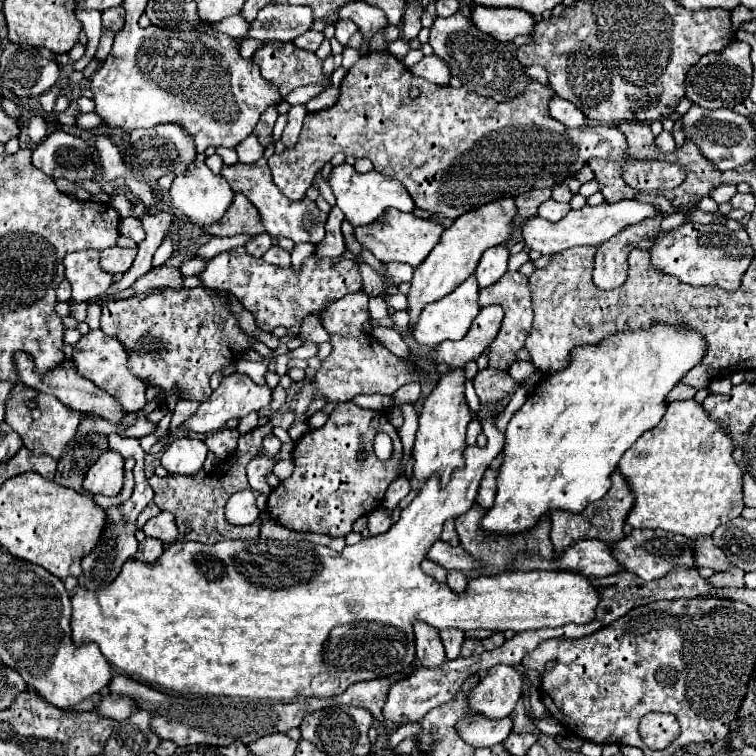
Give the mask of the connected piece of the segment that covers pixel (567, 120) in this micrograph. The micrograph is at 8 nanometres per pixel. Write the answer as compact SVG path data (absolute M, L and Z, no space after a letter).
M554 95L550 99L548 113L554 115L554 119L558 119L566 127L582 127L588 123L588 119L582 115L582 111L578 111L578 107L574 107L574 103L570 103L558 95Z

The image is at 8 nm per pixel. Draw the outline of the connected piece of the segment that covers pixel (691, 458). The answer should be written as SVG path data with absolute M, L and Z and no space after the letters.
M694 399L672 401L666 409L662 421L646 431L620 459L620 473L626 477L632 493L636 495L636 505L628 515L628 523L638 529L664 529L680 533L684 537L692 535L712 535L716 527L726 525L730 519L740 517L744 509L742 501L742 471L732 457L734 441L722 425L704 411L702 403Z

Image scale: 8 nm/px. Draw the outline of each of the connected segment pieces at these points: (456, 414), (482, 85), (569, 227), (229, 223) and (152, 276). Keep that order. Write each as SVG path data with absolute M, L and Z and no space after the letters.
M450 369L440 377L432 393L424 399L422 409L418 413L418 433L414 441L414 477L428 479L430 475L438 473L442 485L450 481L450 475L460 463L464 463L464 449L466 449L466 427L472 421L470 407L464 397L464 369Z
M458 11L458 15L446 19L438 17L434 21L430 29L430 45L434 49L434 55L450 67L450 73L458 77L464 87L478 95L492 97L496 103L518 97L530 83L526 67L514 57L506 43L500 43L490 35L482 35L482 31L478 31L474 23L470 23L468 17L462 15L462 11Z
M622 199L618 203L606 203L604 201L598 207L584 205L578 211L572 209L558 223L550 223L542 217L532 217L524 223L522 235L524 235L524 241L530 249L540 251L542 255L554 255L554 253L560 253L560 251L576 247L576 245L596 245L598 247L598 245L606 243L610 237L614 237L616 233L620 233L624 227L642 223L644 219L650 219L650 217L656 217L656 215L660 215L660 209L650 205L650 203L640 203L640 201L634 201L634 199Z
M242 193L234 195L232 205L228 207L226 215L222 215L222 219L218 219L212 225L202 227L202 229L204 229L204 233L214 235L214 237L232 237L232 235L240 235L240 233L256 237L256 235L264 233L262 219L256 213L256 207Z
M164 265L160 269L150 269L142 279L138 279L138 283L134 283L132 289L136 293L152 291L152 289L158 289L158 291L164 291L164 289L180 291L182 289L182 281L184 281L184 277L182 277L180 269Z

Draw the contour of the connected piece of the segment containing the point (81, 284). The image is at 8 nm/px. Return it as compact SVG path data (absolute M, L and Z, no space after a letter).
M94 249L66 255L64 265L66 265L66 279L72 285L74 301L100 295L112 283L112 273L100 267L100 253Z

